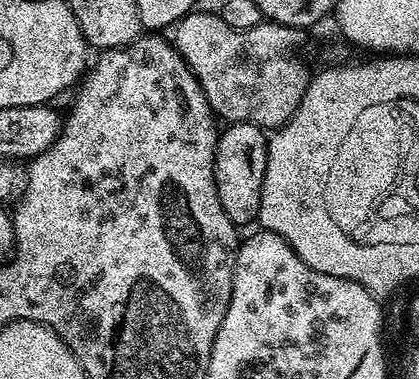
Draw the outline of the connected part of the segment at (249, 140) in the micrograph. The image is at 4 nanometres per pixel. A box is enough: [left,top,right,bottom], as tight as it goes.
[215,123,269,223]

